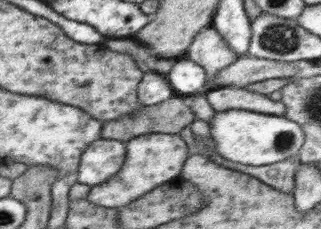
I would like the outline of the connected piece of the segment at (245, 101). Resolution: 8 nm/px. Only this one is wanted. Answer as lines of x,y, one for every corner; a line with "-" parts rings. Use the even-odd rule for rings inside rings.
207,88
205,94
215,113
238,109
267,115
284,115
281,101
272,101
266,95
253,94
243,88

